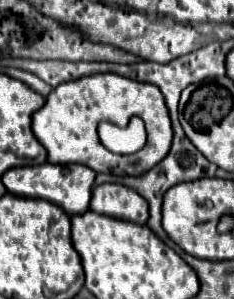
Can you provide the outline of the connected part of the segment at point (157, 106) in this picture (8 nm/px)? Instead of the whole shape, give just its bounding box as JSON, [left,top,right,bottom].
[32,74,172,176]

